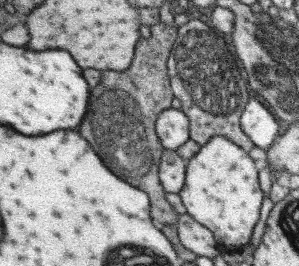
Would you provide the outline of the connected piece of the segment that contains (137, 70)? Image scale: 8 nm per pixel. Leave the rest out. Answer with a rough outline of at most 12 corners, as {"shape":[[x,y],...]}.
{"shape":[[160,20],[122,72],[83,70],[79,134],[147,194],[150,218],[178,214],[158,179],[154,120],[174,98],[176,28]]}

